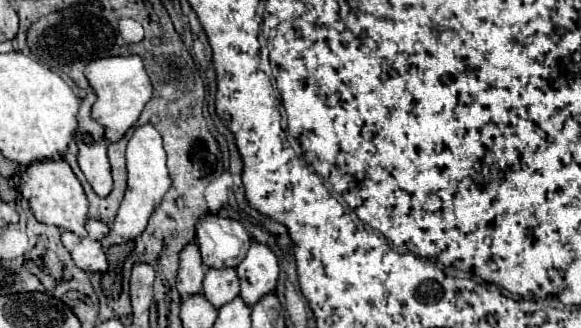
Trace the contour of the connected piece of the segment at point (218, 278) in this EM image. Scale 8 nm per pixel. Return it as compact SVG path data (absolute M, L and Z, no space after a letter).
M209 268L203 280L203 294L215 308L221 308L239 296L239 278L235 268Z

